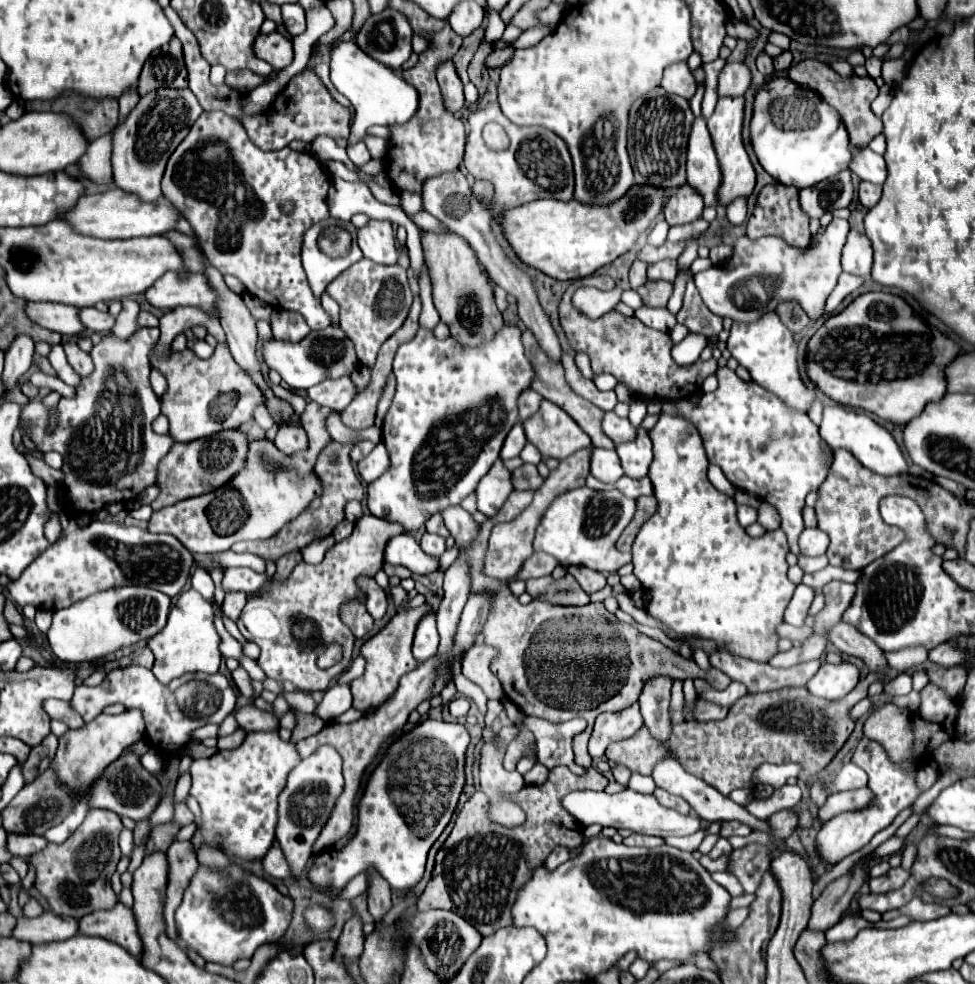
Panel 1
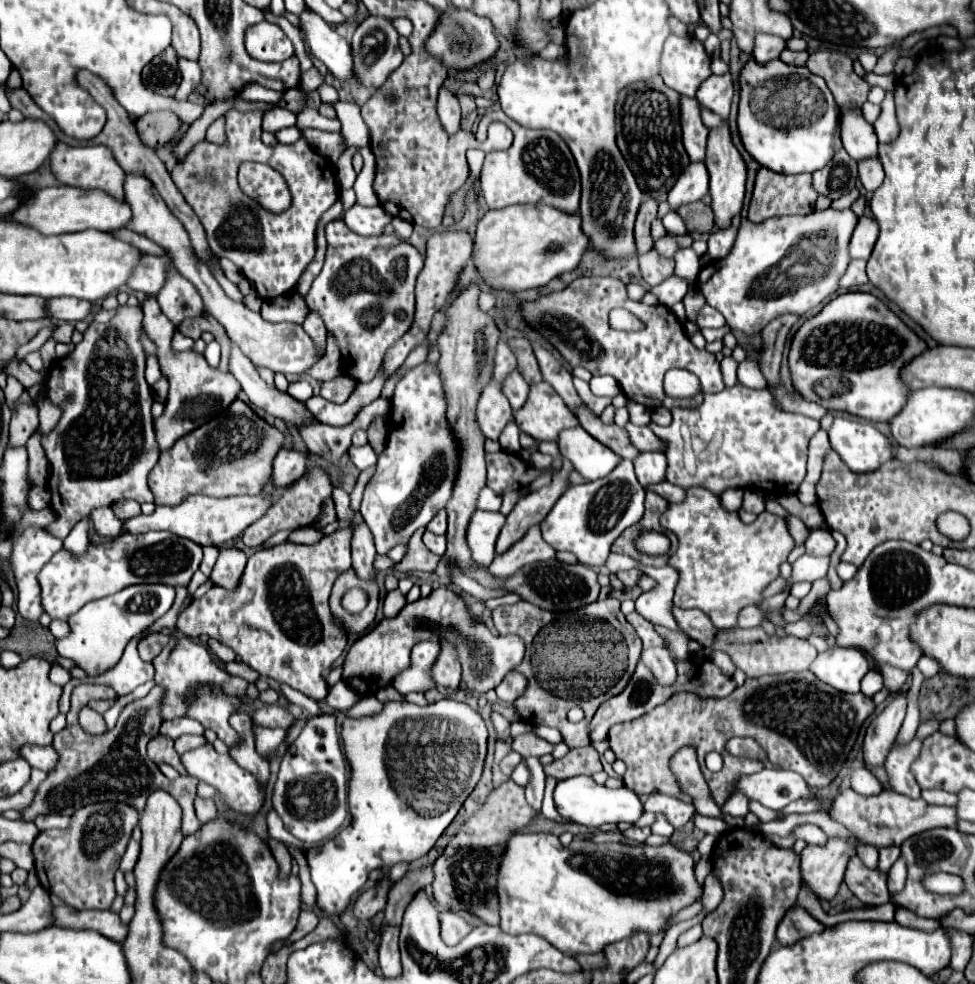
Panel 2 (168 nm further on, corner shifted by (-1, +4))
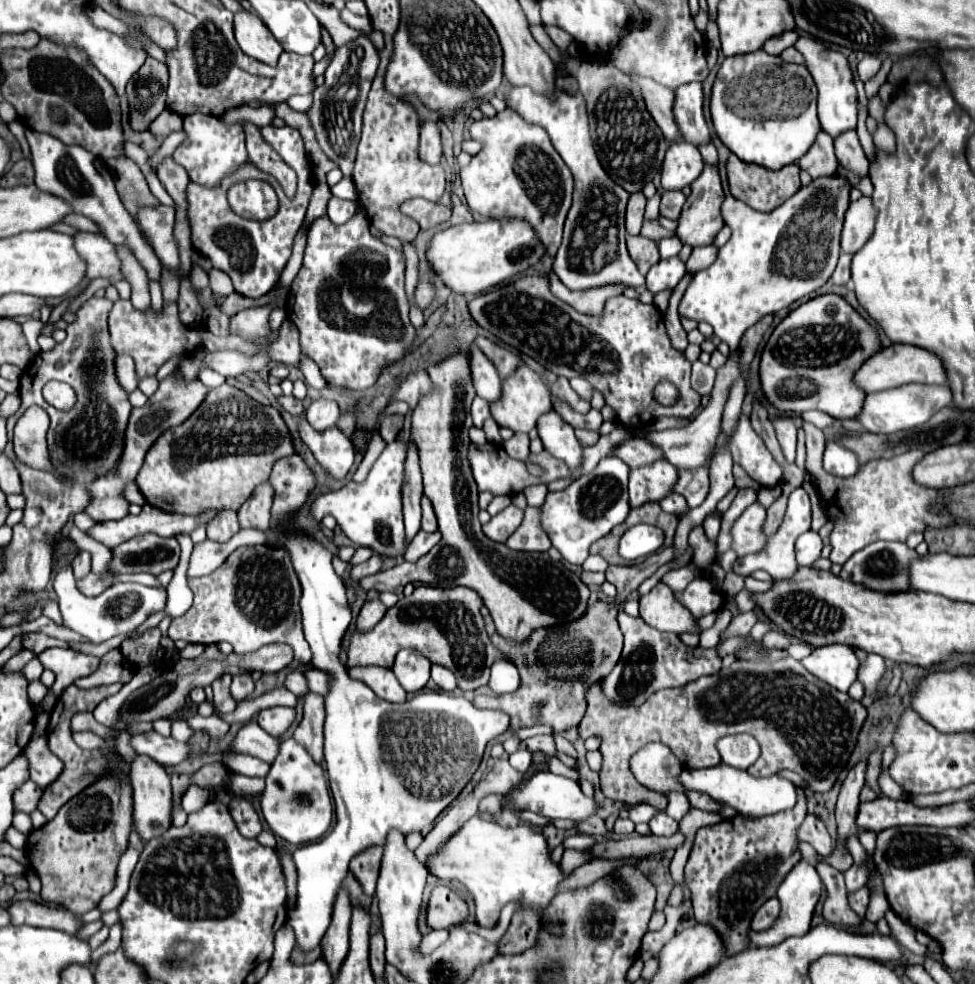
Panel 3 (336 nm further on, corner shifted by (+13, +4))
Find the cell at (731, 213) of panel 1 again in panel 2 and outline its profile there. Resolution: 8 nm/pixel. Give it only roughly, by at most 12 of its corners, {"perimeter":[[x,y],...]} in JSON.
{"perimeter":[[741,216],[708,238],[708,254],[724,258],[736,240]]}

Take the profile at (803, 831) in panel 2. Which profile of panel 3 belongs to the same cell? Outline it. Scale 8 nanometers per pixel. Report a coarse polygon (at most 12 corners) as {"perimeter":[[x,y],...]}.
{"perimeter":[[820,860],[816,870],[826,886],[826,922],[854,928],[860,918],[848,906],[842,872]]}

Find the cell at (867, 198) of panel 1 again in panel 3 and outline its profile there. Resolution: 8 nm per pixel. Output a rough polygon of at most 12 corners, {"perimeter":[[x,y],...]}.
{"perimeter":[[858,134],[834,140],[840,166],[858,178],[868,176],[868,158]]}

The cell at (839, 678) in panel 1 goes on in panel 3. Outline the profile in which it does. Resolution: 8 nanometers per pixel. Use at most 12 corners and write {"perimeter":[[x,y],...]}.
{"perimeter":[[846,644],[814,648],[802,666],[848,692],[858,658]]}

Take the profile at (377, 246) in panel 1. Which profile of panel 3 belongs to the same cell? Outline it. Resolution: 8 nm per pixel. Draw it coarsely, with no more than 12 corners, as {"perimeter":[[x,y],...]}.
{"perimeter":[[330,198],[328,218],[346,224],[354,216],[354,202]]}

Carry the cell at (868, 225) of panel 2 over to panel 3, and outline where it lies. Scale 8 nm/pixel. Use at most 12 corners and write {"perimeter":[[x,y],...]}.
{"perimeter":[[862,196],[846,212],[842,252],[858,252],[872,236],[876,210]]}

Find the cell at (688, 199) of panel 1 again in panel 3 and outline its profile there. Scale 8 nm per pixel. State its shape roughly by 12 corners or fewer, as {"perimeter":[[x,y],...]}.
{"perimeter":[[674,142],[662,164],[662,190],[682,190],[702,172],[702,156]]}

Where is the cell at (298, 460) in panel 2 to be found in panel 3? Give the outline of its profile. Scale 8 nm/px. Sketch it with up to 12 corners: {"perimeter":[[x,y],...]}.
{"perimeter":[[258,484],[238,510],[242,528],[266,530],[274,490]]}

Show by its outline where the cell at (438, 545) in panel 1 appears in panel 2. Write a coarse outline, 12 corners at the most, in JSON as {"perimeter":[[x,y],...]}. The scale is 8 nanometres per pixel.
{"perimeter":[[426,530],[424,544],[430,552],[442,556],[446,536]]}

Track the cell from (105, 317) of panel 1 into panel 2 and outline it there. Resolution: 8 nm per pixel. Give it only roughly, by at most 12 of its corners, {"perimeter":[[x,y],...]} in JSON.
{"perimeter":[[48,298],[54,320],[78,322],[90,316],[90,304],[78,298]]}

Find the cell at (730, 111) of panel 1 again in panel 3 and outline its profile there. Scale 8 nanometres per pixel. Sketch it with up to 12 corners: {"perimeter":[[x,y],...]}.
{"perimeter":[[704,162],[690,184],[676,236],[712,244],[724,226],[718,166]]}

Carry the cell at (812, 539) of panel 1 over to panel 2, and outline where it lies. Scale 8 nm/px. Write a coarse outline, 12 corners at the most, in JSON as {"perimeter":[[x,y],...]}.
{"perimeter":[[814,530],[806,538],[806,554],[830,556],[836,540],[830,532]]}

